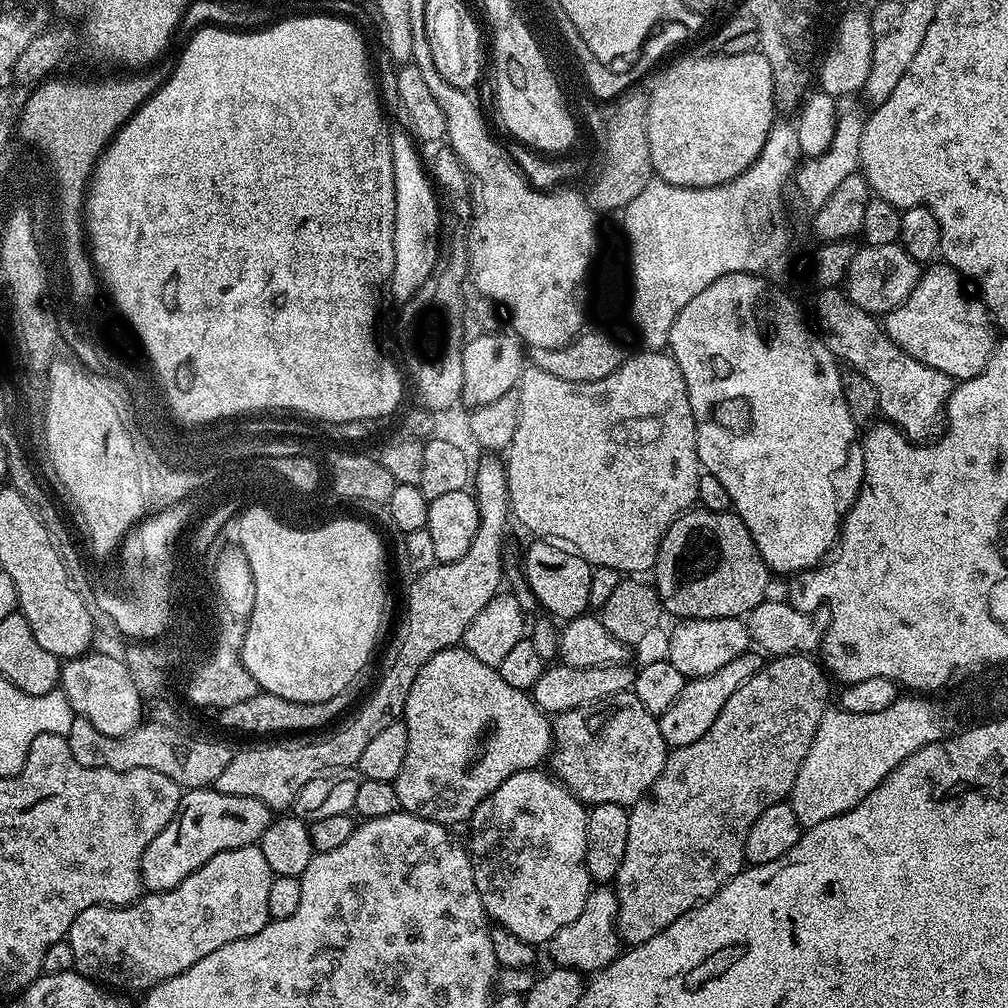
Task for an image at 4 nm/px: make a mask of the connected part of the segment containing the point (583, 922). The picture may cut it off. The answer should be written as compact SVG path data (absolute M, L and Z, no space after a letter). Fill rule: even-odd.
M608 886L593 887L586 898L586 906L582 906L582 914L578 914L570 926L562 926L562 930L558 930L558 934L548 941L546 948L552 951L551 963L562 968L572 968L581 974L595 974L610 966L610 962L617 960L622 951L620 934L616 931L617 914L615 891Z

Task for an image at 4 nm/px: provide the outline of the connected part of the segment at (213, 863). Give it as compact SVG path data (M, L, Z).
M247 844L222 854L214 854L194 874L190 874L177 886L159 894L144 894L140 899L123 906L95 904L90 910L82 910L70 926L67 934L70 950L74 950L75 971L112 990L129 988L137 994L166 982L182 970L190 970L194 962L222 950L226 942L238 942L238 938L250 938L267 926L270 919L270 882L273 874L266 857L256 844Z

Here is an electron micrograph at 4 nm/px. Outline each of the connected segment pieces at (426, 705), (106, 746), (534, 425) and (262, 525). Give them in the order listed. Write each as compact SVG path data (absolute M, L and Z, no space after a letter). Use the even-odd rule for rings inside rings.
M462 646L447 648L438 654L434 654L434 658L430 658L430 662L426 662L426 666L422 666L422 670L418 670L418 678L414 678L414 686L410 686L410 694L406 698L402 719L406 726L406 762L402 762L402 770L398 770L398 778L394 782L398 790L400 807L410 814L433 820L445 826L460 824L463 820L464 823L471 821L472 811L487 796L492 795L494 790L498 790L498 786L502 786L502 782L506 782L506 778L510 778L510 774L539 769L543 765L540 763L543 760L545 763L549 759L554 747L552 742L552 720L532 701L531 695L528 692L518 690L514 686L509 686L502 679L499 668L491 668L486 662L474 658L474 654L470 654Z
M78 718L68 731L70 754L87 768L106 770L158 770L166 778L180 785L181 789L206 788L215 785L218 774L226 770L233 749L227 748L220 740L203 740L200 736L184 736L183 731L168 729L166 726L141 722L128 734L121 737L107 737L96 730L90 722Z
M640 350L637 356L636 353L629 355L624 364L618 366L618 370L594 382L566 382L555 374L548 374L546 370L528 366L520 376L518 391L518 430L514 430L514 442L510 442L506 450L508 503L515 523L517 520L522 527L529 528L533 537L563 542L595 567L618 570L621 574L651 573L656 567L660 543L668 533L668 527L697 503L698 482L702 471L696 445L696 423L690 410L690 398L678 362L664 350Z
M246 508L244 512L245 531L249 537L246 544L248 556L252 556L252 565L256 568L256 616L249 618L244 644L240 648L240 660L261 692L281 696L290 702L326 702L326 698L334 698L334 694L346 690L356 675L369 667L368 659L376 648L376 639L380 636L380 619L384 616L384 544L379 534L360 520L332 518L329 528L324 528L324 532L288 532L288 528L272 524L272 516L264 516L264 511L260 509Z

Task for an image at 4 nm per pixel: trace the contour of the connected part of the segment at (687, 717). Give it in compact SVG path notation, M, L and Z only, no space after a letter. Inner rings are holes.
M755 651L743 652L741 656L734 658L734 662L722 666L722 670L714 670L714 674L698 676L685 683L682 694L678 694L678 702L674 702L674 706L670 706L670 710L666 710L658 718L662 738L669 749L690 746L690 742L698 742L698 738L702 738L702 734L706 734L706 730L714 726L714 718L722 714L722 706L726 706L730 694L734 694L734 690L738 690L742 682L750 682L750 678L754 678L756 671L761 668L762 660L759 658L761 659Z

